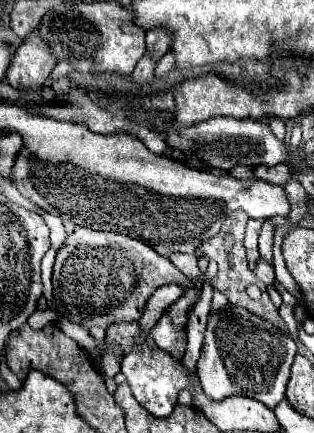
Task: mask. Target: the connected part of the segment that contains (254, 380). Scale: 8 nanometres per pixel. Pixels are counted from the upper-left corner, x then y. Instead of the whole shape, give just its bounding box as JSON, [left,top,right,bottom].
[196,307,294,409]

